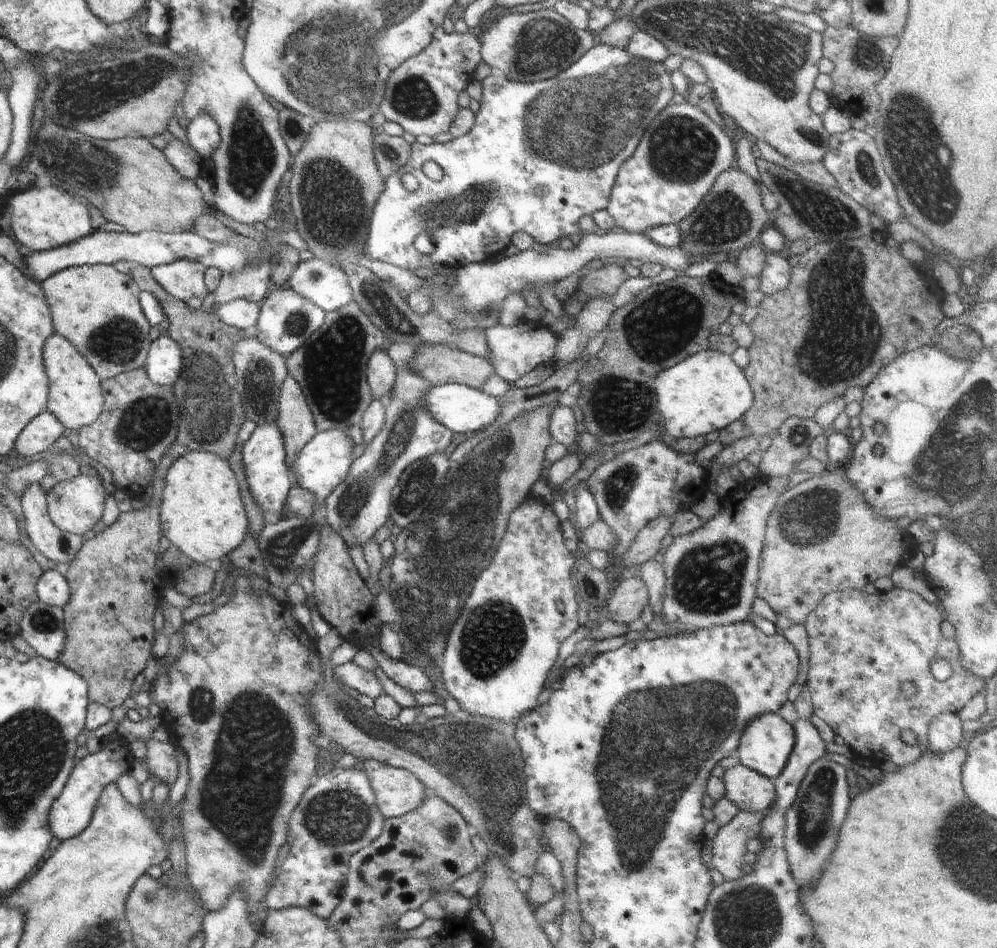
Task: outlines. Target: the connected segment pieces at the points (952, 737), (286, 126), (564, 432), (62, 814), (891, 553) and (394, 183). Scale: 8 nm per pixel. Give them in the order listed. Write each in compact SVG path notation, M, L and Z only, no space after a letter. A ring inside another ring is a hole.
M942 713L934 717L927 732L928 747L942 752L953 749L962 742L962 721L955 713Z
M286 107L279 112L281 137L292 157L302 150L306 140L309 139L312 126L316 125L317 122L314 118L298 114Z
M557 404L552 409L548 430L554 443L563 444L569 449L577 446L581 431L570 407Z
M109 736L101 742L101 750L96 754L89 754L78 761L73 774L61 792L61 796L54 802L50 810L50 830L58 840L65 841L78 836L90 824L96 802L104 787L116 781L126 773L128 766L135 757L130 754L130 742L121 738Z
M832 466L778 496L767 518L763 543L757 596L766 600L774 612L787 616L793 624L803 624L828 593L863 590L876 579L890 576L898 565L907 562L911 554L918 551L918 544L907 528L901 529L893 519L882 519L865 503L859 489L850 484L845 470Z
M607 44L594 45L584 56L581 56L572 66L566 70L559 72L550 79L535 80L532 82L516 82L506 78L504 75L494 71L487 76L481 83L483 85L483 93L480 103L480 109L475 114L475 121L472 128L462 136L454 137L447 143L433 143L425 145L414 142L411 144L410 160L399 168L394 174L385 179L385 187L382 194L378 197L374 205L372 216L369 222L369 233L363 251L365 252L364 261L370 260L382 261L393 264L394 266L410 269L415 271L417 268L424 268L434 264L434 266L442 266L458 269L472 262L484 263L490 258L502 254L511 244L511 238L515 232L524 231L531 236L538 244L552 244L556 240L568 238L572 234L581 231L578 227L578 220L582 216L592 216L595 212L604 210L610 202L612 187L614 186L617 172L625 160L628 160L636 150L639 140L642 138L644 131L656 115L666 108L672 102L674 96L674 87L670 81L670 73L664 69L662 63L650 62L635 56L632 56L625 49L611 47ZM424 162L436 162L442 168L442 178L433 181L426 177L421 165ZM404 174L412 174L418 180L418 188L414 191L408 191L402 185L402 176ZM427 232L432 234L434 238L434 252L429 255L423 255L414 247L414 240L418 234Z

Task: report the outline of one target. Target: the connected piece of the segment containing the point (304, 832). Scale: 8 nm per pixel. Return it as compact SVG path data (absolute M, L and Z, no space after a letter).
M359 764L350 769L335 768L321 776L306 789L290 817L288 834L293 834L294 839L286 859L280 865L280 872L265 896L267 908L276 910L302 907L327 919L343 899L350 857L381 836L384 823L385 818L376 804L369 778Z

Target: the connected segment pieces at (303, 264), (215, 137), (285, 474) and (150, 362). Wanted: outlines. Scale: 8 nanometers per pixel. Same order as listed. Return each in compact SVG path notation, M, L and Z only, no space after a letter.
M316 257L300 261L289 276L288 284L325 313L341 309L352 301L344 270Z
M208 115L193 116L189 122L184 123L189 145L196 151L200 158L201 166L209 163L214 156L215 150L221 143L218 125L213 117Z
M276 421L258 425L250 438L245 442L241 453L248 488L256 504L259 504L263 512L283 514L286 499L293 483L289 477L290 469L287 467L284 439Z
M154 334L146 359L146 374L154 383L173 386L182 373L183 352L181 346L168 334Z

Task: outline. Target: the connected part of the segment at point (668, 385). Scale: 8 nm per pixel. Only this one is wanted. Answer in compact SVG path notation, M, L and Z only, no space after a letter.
M706 349L691 353L682 362L657 374L656 398L661 416L661 432L672 438L705 436L722 430L737 421L753 403L753 390L743 370L738 368L730 355Z

